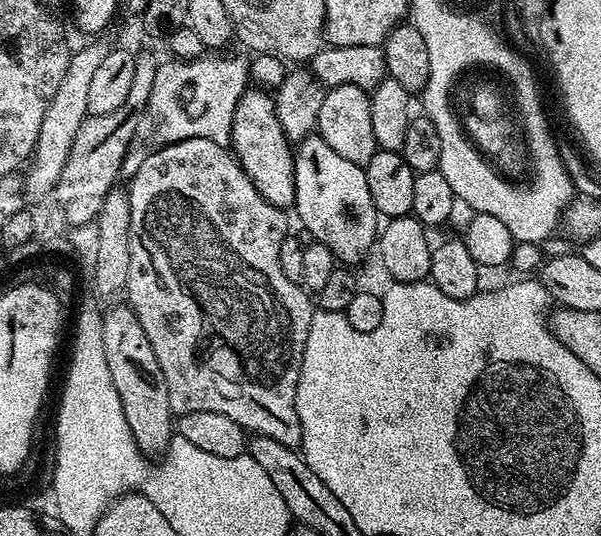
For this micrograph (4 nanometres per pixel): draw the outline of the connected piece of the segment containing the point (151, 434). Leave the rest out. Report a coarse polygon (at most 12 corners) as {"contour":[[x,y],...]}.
{"contour":[[129,304],[102,317],[120,408],[147,456],[172,437],[168,384]]}

